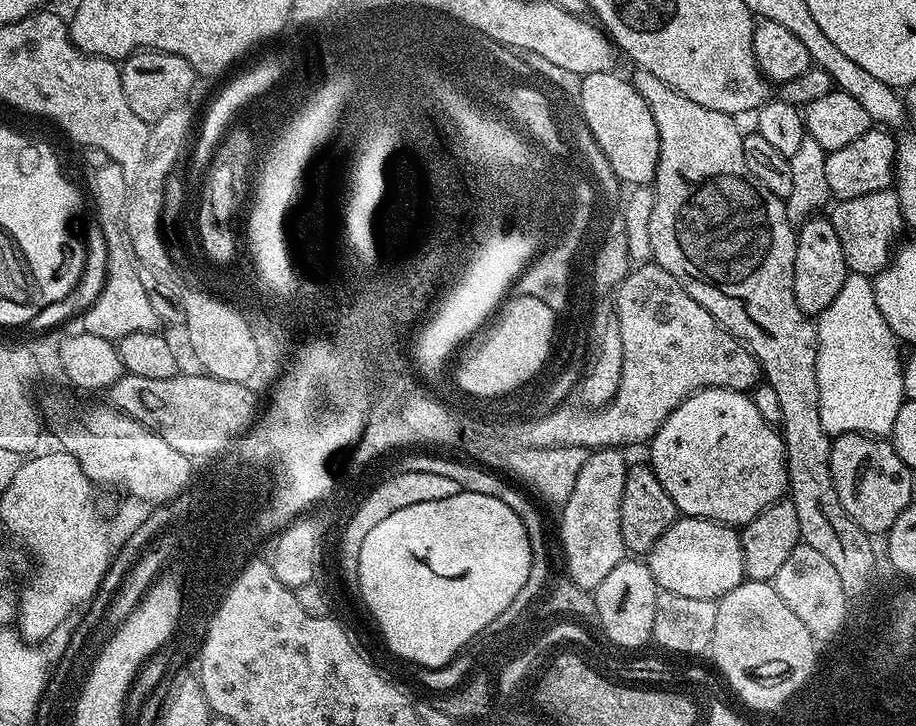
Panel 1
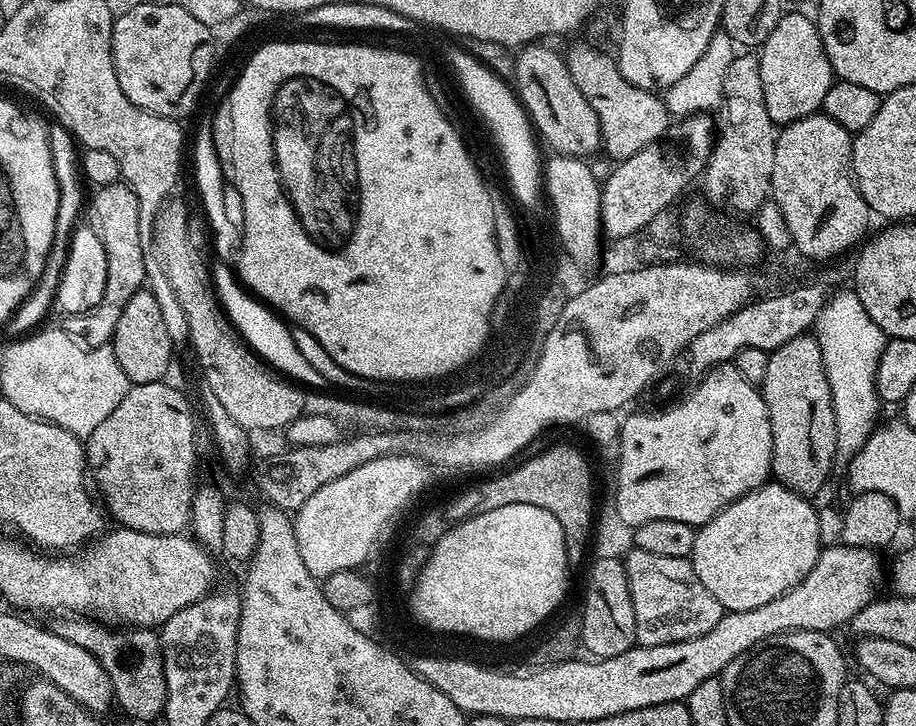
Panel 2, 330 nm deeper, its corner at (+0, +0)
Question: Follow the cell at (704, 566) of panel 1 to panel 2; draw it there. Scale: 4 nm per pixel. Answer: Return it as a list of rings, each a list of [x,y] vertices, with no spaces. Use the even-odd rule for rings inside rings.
[[[766,482],[762,487],[754,489],[753,492],[747,492],[745,496],[738,498],[733,504],[726,505],[713,520],[696,528],[694,550],[690,557],[694,566],[694,574],[698,574],[698,582],[702,582],[702,586],[706,586],[706,590],[710,590],[710,594],[714,594],[714,598],[718,598],[718,602],[724,607],[725,612],[755,610],[758,606],[766,606],[766,602],[774,602],[774,598],[778,598],[784,592],[789,592],[795,584],[802,582],[802,578],[806,578],[806,574],[810,574],[810,570],[814,570],[814,562],[818,562],[820,557],[822,541],[820,541],[820,516],[812,504],[815,503],[807,496],[800,496],[794,490],[790,490],[781,484]]]

